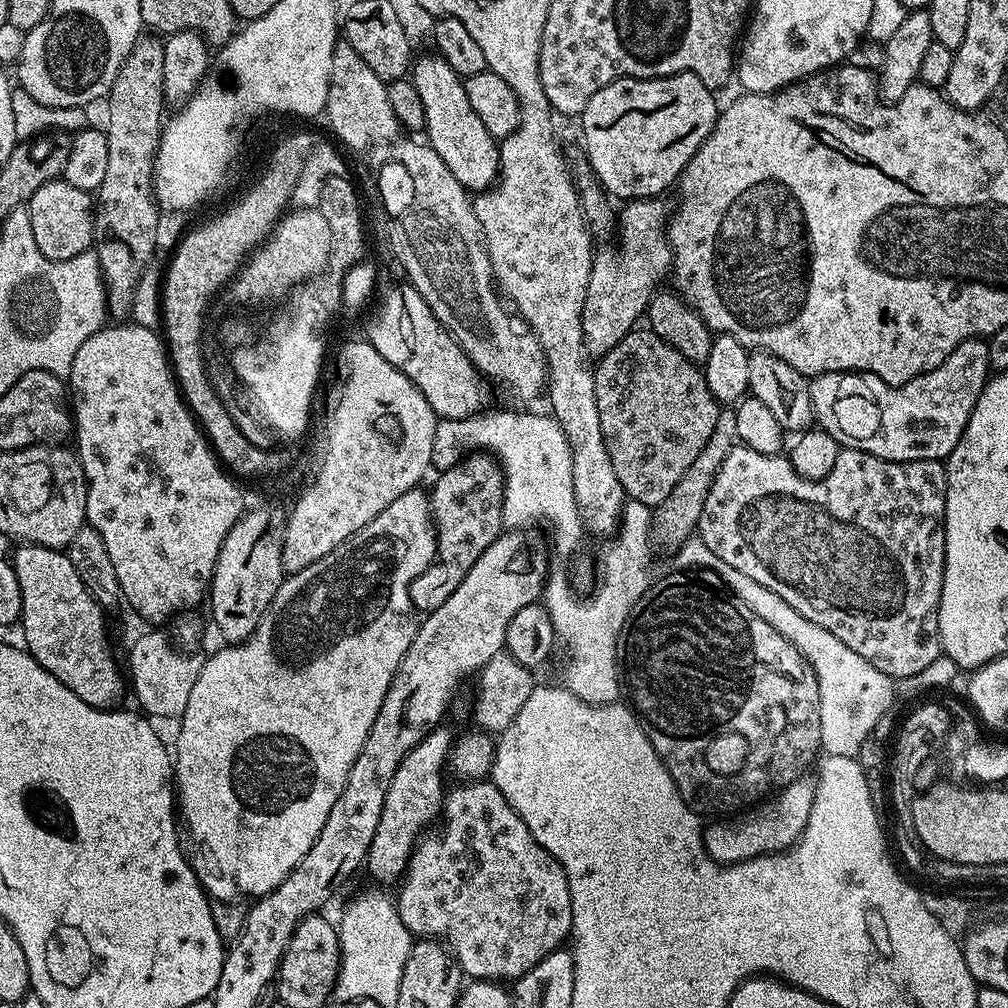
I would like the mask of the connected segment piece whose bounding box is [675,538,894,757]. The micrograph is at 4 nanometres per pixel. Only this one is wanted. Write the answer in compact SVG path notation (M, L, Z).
M689 538L679 546L675 554L677 554L676 564L680 567L677 569L713 568L728 583L727 591L735 599L746 602L746 606L750 606L750 610L754 610L754 614L758 618L762 618L762 622L770 622L770 626L774 626L774 630L778 630L778 634L782 634L782 638L790 641L808 659L818 678L821 749L829 756L859 757L864 743L868 740L868 735L879 726L880 719L887 714L888 707L892 704L892 687L894 687L892 677L882 674L882 670L878 670L878 666L866 662L866 658L862 658L862 654L854 654L854 650L850 650L850 646L846 646L846 642L834 638L834 634L830 634L830 630L822 630L822 626L818 626L818 622L810 622L810 618L802 618L802 614L798 614L798 610L794 610L794 606L790 606L786 602L786 598L778 598L778 594L774 594L774 590L766 590L766 586L762 586L762 582L754 582L754 578L746 578L746 574L738 574L738 570L734 570L734 566L726 566L726 562L722 562L722 558L718 558L708 549L706 542L702 542L698 538Z

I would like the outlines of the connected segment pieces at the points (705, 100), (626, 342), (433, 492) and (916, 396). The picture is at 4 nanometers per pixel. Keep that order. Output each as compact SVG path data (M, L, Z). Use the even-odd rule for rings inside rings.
M679 72L673 76L659 76L653 80L639 80L633 76L622 76L619 80L611 80L606 86L602 86L602 90L598 90L598 94L594 94L590 98L590 102L586 102L586 110L578 117L578 124L584 131L584 152L588 155L588 164L591 175L595 177L601 188L609 197L617 196L620 202L629 200L643 200L645 198L656 198L664 192L668 187L675 185L684 168L690 162L690 158L694 158L694 154L702 146L702 142L706 142L708 135L712 133L712 128L716 124L718 115L718 107L716 108L716 100L713 89L705 86L703 82L692 72Z
M651 330L640 331L628 332L618 346L599 357L594 368L594 394L598 394L598 422L602 426L606 454L610 454L614 474L618 474L618 482L622 482L625 497L657 506L670 498L671 491L706 446L722 408L714 394L710 394L710 386L706 386L701 365L693 364Z
M480 454L448 468L430 488L432 525L436 528L436 560L444 572L436 580L425 579L424 596L439 602L456 587L458 582L478 562L478 554L502 535L504 528L504 473L492 454Z
M982 338L962 342L942 366L905 384L887 384L873 372L827 372L811 381L812 415L841 448L863 450L899 464L911 460L944 462L958 446L991 372L988 343ZM864 412L880 415L876 425L865 432Z

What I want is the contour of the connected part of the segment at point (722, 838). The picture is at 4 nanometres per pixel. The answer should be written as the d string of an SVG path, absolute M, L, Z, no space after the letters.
M801 778L781 788L767 802L749 807L731 818L717 819L720 820L717 824L707 825L704 828L704 849L709 858L725 865L774 852L787 852L804 833L810 810L814 806L815 793L815 783L811 779L808 781L808 778Z

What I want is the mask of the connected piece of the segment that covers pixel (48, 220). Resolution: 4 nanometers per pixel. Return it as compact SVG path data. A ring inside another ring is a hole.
M63 178L43 183L26 205L38 250L54 261L65 261L89 251L95 241L95 205L91 193L71 186Z

